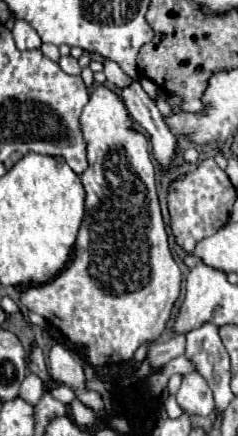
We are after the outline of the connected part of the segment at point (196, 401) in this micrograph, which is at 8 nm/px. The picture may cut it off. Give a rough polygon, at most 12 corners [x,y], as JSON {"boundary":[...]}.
{"boundary":[[197,372],[183,376],[177,404],[185,412],[209,416],[211,388]]}

